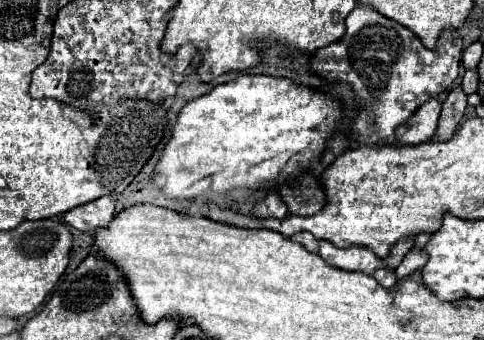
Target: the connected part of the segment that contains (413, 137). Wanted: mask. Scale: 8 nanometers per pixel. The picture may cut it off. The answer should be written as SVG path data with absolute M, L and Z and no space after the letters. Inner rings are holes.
M429 99L427 103L423 103L407 123L395 129L393 145L405 145L405 143L417 145L429 141L437 133L439 111L441 111L441 103L437 99Z

